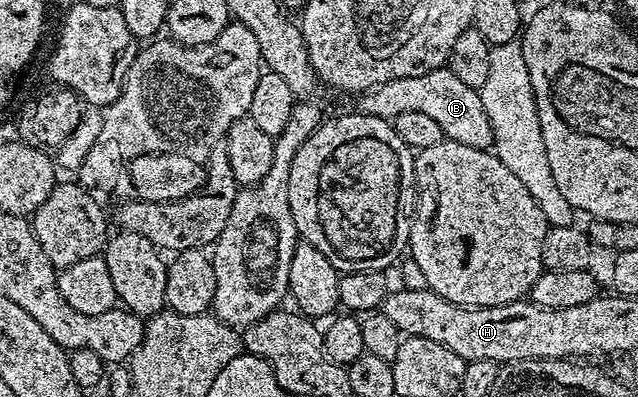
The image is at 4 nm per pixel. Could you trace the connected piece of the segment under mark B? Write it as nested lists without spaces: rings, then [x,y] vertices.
[[[448,69],[423,73],[419,77],[399,77],[395,81],[387,81],[360,92],[356,99],[356,114],[391,121],[399,117],[399,113],[424,113],[439,124],[445,138],[459,141],[459,145],[471,145],[475,149],[489,149],[493,146],[491,121],[487,117],[487,109],[483,109],[480,90],[463,85],[463,81],[459,81],[459,77],[455,77],[455,73]]]

